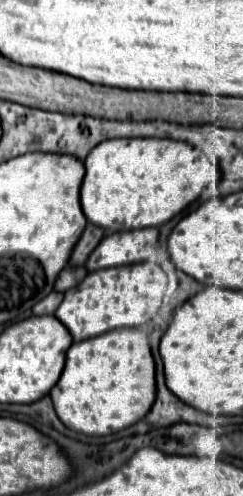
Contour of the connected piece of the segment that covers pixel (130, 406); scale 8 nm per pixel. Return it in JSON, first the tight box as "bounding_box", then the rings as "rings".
{"bounding_box":[51,329,155,435],"rings":[[[113,329],[99,337],[73,343],[67,351],[67,363],[61,379],[51,389],[51,401],[57,417],[65,427],[85,435],[109,435],[141,421],[155,401],[155,363],[147,343],[147,335],[141,329]]]}

